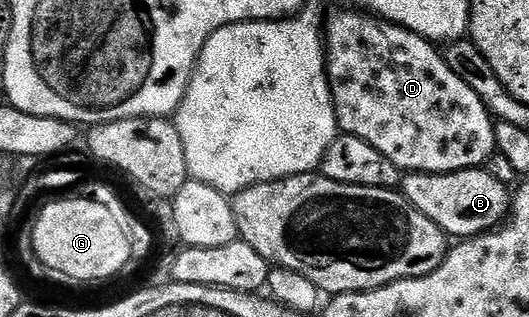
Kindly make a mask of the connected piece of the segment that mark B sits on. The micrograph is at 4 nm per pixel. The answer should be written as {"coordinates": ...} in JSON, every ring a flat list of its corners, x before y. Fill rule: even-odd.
{"coordinates":[[472,167,457,173,407,173,402,182,405,201,438,224,449,237,475,237,501,225,511,209,511,195,508,196,503,184,487,170]]}

